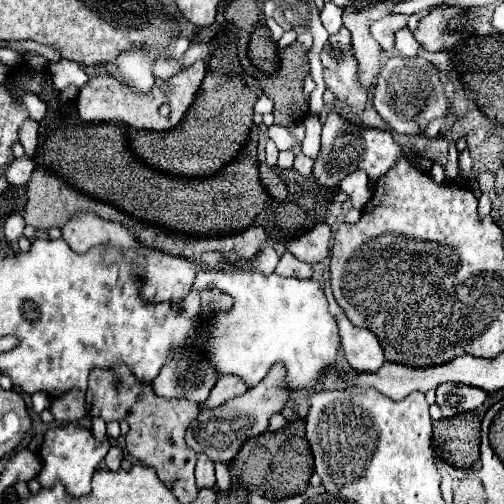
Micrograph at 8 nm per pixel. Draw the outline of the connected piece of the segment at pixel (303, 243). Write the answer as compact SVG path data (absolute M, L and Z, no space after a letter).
M318 224L300 238L288 242L288 250L302 262L318 264L330 254L330 226Z

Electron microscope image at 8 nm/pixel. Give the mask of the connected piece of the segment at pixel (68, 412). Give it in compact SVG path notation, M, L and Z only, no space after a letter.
M72 390L68 394L64 394L62 398L56 398L50 406L50 412L54 414L54 420L58 424L68 424L68 422L78 422L84 414L84 392L80 390Z

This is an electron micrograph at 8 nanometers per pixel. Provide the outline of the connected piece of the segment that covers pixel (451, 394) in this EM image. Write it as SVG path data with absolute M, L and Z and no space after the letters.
M442 384L436 388L436 404L440 406L444 418L452 418L460 412L476 410L486 400L486 392L476 386L466 384Z

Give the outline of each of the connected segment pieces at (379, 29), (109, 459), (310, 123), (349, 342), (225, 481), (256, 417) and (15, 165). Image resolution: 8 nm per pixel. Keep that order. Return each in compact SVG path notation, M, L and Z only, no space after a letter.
M392 14L386 16L370 26L370 32L374 40L382 46L382 50L394 50L394 34L402 28L408 26L408 16L406 14Z
M112 446L110 450L108 450L108 454L106 454L106 458L104 458L104 462L106 462L106 466L110 468L110 470L120 470L120 462L122 462L122 458L124 458L124 452L122 452L122 448L120 446Z
M310 114L306 116L304 126L306 126L306 138L302 140L302 152L304 152L304 156L314 160L318 156L318 152L320 152L320 130L322 130L322 126Z
M328 268L324 270L324 292L326 292L332 314L338 316L342 348L344 348L344 356L346 356L350 368L354 372L378 372L384 364L382 346L370 330L352 326L352 322L346 318L342 308L336 304L336 300L332 296L332 290L330 290L330 272L328 272Z
M216 464L216 488L220 492L228 492L230 490L230 472L228 472L228 464Z
M276 364L270 374L254 388L246 390L242 396L228 400L220 408L214 410L200 410L198 418L190 424L186 432L186 442L196 452L204 452L212 462L230 462L240 446L252 438L262 434L268 428L268 418L274 412L280 412L286 404L290 392L284 390L284 368L282 364Z
M22 158L12 162L12 166L6 170L6 176L8 182L14 186L28 186L32 180L32 172L34 172L34 162L30 158Z

